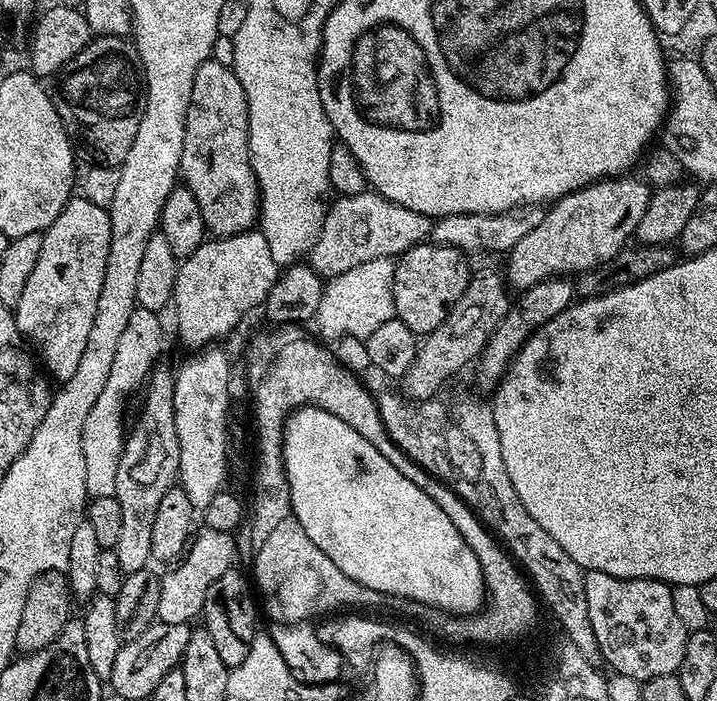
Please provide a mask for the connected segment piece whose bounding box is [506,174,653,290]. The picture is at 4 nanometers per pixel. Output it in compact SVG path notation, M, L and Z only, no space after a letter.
M625 174L613 176L607 180L595 180L584 188L566 194L555 201L540 217L538 226L530 230L506 254L506 283L509 289L523 290L532 288L538 282L549 280L555 276L575 277L581 272L589 272L614 258L633 239L638 222L642 222L642 214L646 214L646 206L650 202L653 189L643 179L635 180L635 175Z

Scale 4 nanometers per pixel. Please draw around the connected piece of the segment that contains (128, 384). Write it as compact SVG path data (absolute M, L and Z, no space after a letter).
M140 308L130 314L130 322L126 322L126 330L122 330L122 339L118 342L118 350L110 366L110 378L106 378L106 386L102 389L102 394L98 394L98 402L94 402L94 406L90 406L90 414L86 414L82 430L82 454L86 454L89 462L115 462L122 454L126 439L124 403L127 402L128 395L140 383L141 387L157 367L156 359L164 348L164 328L160 325L160 319L157 313Z

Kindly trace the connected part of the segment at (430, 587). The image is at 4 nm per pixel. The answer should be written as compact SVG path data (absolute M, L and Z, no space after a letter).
M315 404L303 405L290 412L287 420L284 421L282 451L284 473L288 475L289 480L291 515L295 516L296 521L302 526L302 530L306 530L310 542L314 542L314 546L318 546L318 550L322 550L322 554L326 554L326 558L330 558L330 562L334 562L334 566L338 566L338 570L342 570L342 574L346 574L346 578L354 578L354 582L358 582L362 586L370 586L370 590L378 590L386 596L400 596L404 600L422 602L432 608L437 608L439 612L446 612L454 616L470 616L479 613L485 607L486 593L482 566L478 566L478 558L474 558L474 550L470 550L470 546L466 546L466 538L462 538L462 534L458 534L458 526L454 526L454 522L450 522L450 518L446 518L445 512L438 506L438 502L434 502L434 498L430 498L430 494L418 490L418 486L414 486L414 482L410 482L410 478L402 475L395 466L390 466L390 462L386 462L386 458L382 458L382 454L378 454L378 450L374 450L374 446L370 442L366 442L366 438L362 438L362 434L358 434L358 430L354 430L354 426L346 426L346 422L342 422L342 418L316 407Z

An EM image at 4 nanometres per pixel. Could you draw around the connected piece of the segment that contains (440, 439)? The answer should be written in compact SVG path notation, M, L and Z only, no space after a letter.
M399 391L379 393L376 405L382 414L382 422L386 426L386 434L390 434L390 438L398 446L398 450L402 450L402 454L406 454L411 460L422 466L432 476L438 476L441 480L448 482L453 479L454 473L450 466L450 458L446 458L446 434L444 433L450 427L450 412L447 407L443 408L439 403L439 399L431 400L409 400L405 398Z

